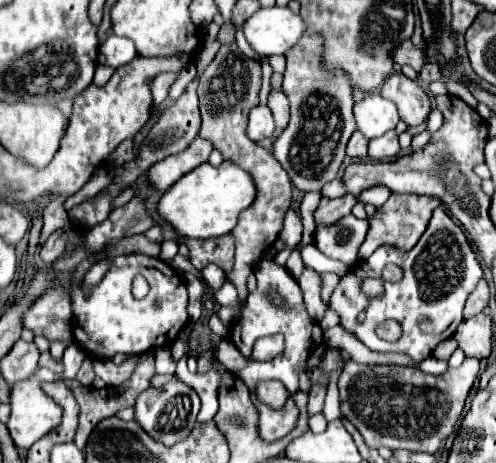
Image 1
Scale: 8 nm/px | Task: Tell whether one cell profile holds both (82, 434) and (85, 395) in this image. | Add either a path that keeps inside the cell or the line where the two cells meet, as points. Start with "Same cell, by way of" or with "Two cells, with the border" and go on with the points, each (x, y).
Same cell, by way of (85, 415)

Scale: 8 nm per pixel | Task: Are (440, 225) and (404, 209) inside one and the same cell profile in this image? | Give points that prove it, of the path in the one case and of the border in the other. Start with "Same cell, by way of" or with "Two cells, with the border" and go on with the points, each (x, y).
Two cells, with the border (359, 260), (366, 260), (377, 248), (384, 245), (394, 246), (402, 251), (411, 250), (425, 233), (433, 217), (433, 212), (443, 206)

